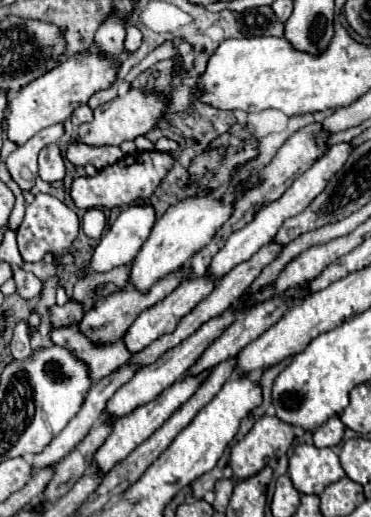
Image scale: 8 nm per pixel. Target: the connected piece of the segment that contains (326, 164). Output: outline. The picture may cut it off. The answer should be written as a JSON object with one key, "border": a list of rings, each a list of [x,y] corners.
{"border":[[[339,143],[339,145],[331,147],[321,159],[317,159],[317,163],[313,163],[299,179],[293,181],[293,185],[283,193],[283,197],[279,197],[277,201],[273,201],[273,203],[269,203],[267,207],[263,207],[249,225],[245,225],[243,229],[235,231],[235,233],[225,241],[223,249],[213,257],[209,269],[207,269],[207,277],[213,279],[213,281],[221,281],[233,267],[237,267],[237,265],[243,263],[243,261],[249,261],[263,245],[271,243],[273,237],[277,235],[279,227],[285,223],[285,219],[295,217],[295,215],[299,215],[301,211],[305,211],[305,207],[325,189],[327,181],[337,173],[337,169],[341,169],[341,167],[345,165],[345,159],[349,157],[349,153],[351,153],[349,143]]]}

